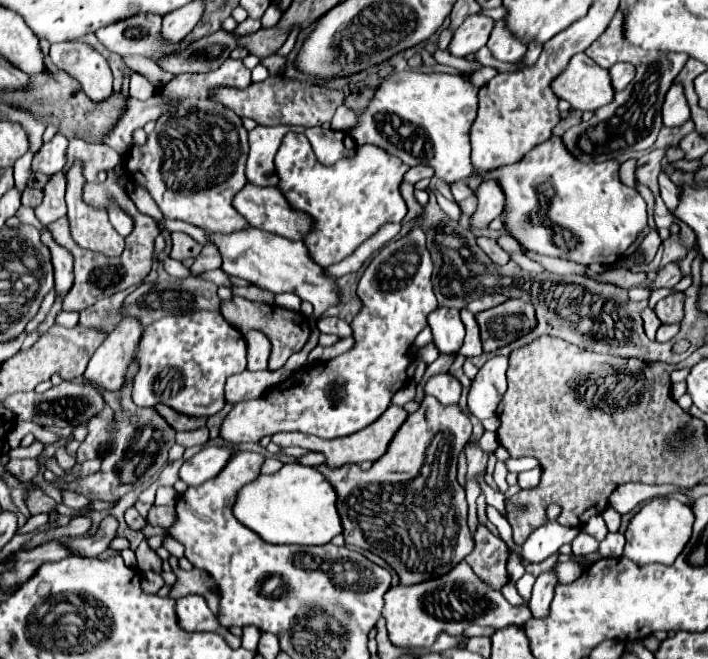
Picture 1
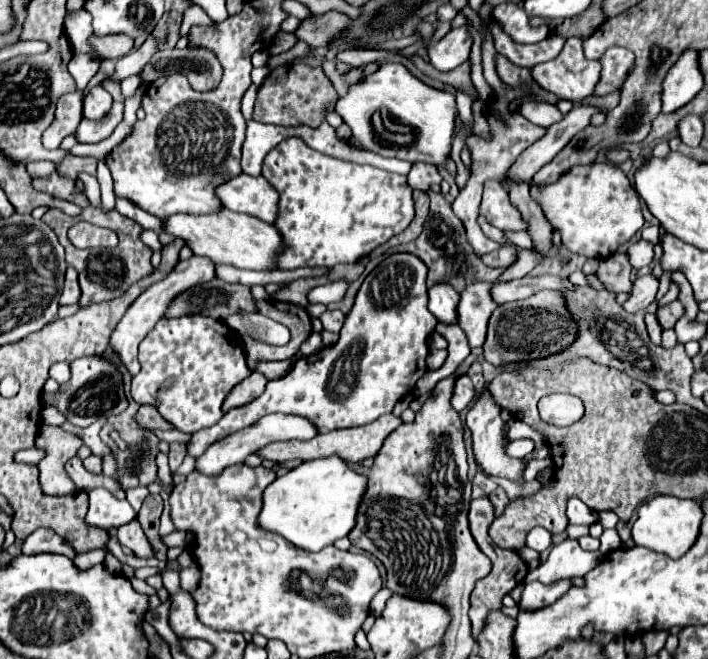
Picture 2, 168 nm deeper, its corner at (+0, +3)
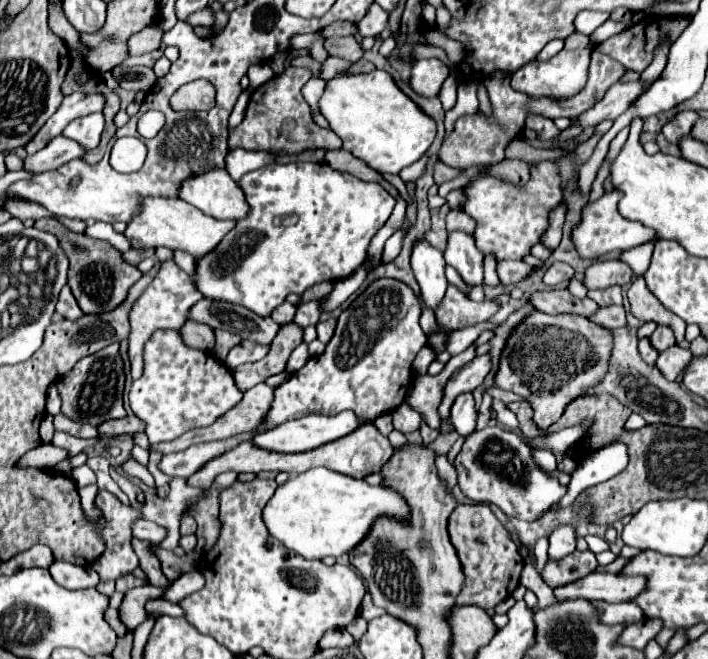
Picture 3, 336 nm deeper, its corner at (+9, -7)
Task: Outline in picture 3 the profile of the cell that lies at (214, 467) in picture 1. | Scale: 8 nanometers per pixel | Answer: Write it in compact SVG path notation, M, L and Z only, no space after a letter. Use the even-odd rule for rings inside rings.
M344 410L344 412L336 414L336 416L308 414L304 418L284 422L284 424L280 424L280 428L272 428L268 432L262 432L262 434L254 436L254 444L260 446L260 448L268 448L272 452L284 452L284 454L290 454L290 452L308 452L308 450L314 450L314 448L318 448L322 444L334 442L334 440L338 440L342 436L348 436L350 432L360 428L362 424L368 424L368 420L360 420L356 416L356 412L352 412L352 410Z

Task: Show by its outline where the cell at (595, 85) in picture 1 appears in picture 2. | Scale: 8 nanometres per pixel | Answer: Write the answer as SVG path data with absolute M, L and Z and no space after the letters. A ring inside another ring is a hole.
M569 38L561 50L561 54L549 62L537 64L531 70L533 80L543 88L549 90L551 94L557 94L557 98L563 100L571 100L571 102L579 102L583 98L589 98L599 82L601 76L601 64L597 60L587 60L583 56L583 48L581 48L581 38Z

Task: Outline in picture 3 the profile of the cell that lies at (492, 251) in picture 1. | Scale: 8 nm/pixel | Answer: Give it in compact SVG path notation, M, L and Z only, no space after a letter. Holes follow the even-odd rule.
M504 260L498 264L496 270L498 270L498 276L504 286L518 284L532 274L532 266L526 262L520 262L520 260Z

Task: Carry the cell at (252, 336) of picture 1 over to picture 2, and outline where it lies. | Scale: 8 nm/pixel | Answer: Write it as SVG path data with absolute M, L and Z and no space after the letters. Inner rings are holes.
M292 359L272 362L259 360L259 362L255 364L255 370L257 370L257 372L263 372L263 374L267 376L267 380L273 380L273 378L281 378L281 376L285 376L285 374L287 374L292 367Z

